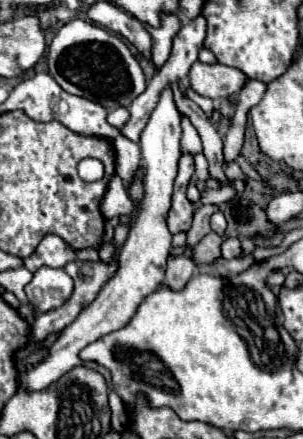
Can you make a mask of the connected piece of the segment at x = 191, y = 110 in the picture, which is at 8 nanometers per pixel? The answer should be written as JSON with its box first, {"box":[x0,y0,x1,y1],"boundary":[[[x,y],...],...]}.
{"box":[173,84,233,186],"boundary":[[[177,84],[173,86],[173,94],[175,94],[175,104],[177,104],[179,112],[191,118],[193,126],[197,128],[197,132],[199,132],[199,136],[203,140],[203,154],[205,154],[205,158],[209,162],[209,176],[215,178],[215,180],[219,180],[225,186],[233,184],[233,180],[227,178],[225,172],[223,172],[223,138],[219,136],[217,128],[209,122],[209,118],[205,116],[205,112],[193,100],[185,98],[179,92]]]}

